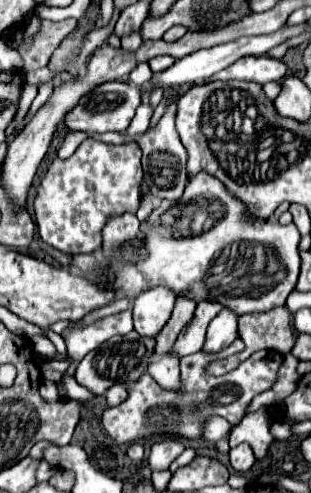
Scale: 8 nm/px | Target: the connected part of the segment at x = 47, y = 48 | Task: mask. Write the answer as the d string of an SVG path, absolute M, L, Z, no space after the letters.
M64 19L62 23L54 23L54 21L42 21L42 27L34 39L32 47L26 47L22 43L20 47L20 55L24 59L24 69L40 69L46 67L54 49L62 43L62 39L74 29L76 19Z

